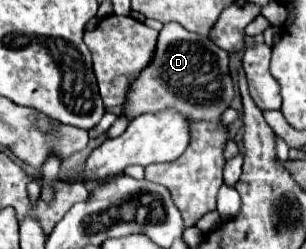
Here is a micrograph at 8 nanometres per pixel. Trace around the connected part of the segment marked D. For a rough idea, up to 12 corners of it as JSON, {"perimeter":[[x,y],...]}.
{"perimeter":[[174,21],[122,117],[178,109],[188,149],[146,167],[186,227],[216,209],[232,99],[228,51]]}

